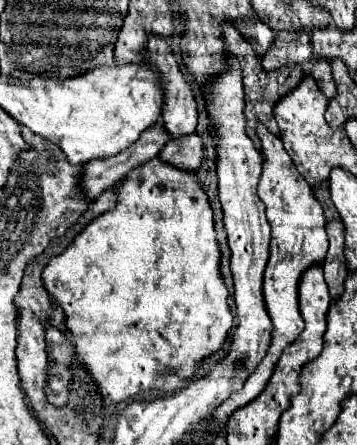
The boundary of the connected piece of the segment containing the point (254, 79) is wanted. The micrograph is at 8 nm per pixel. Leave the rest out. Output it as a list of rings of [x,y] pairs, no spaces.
[[[225,20],[223,24],[223,40],[227,44],[227,50],[231,54],[235,54],[241,62],[241,70],[243,70],[243,86],[245,86],[245,118],[247,118],[247,134],[255,140],[255,144],[259,146],[259,140],[257,140],[257,134],[255,134],[255,124],[257,122],[263,122],[273,134],[279,134],[279,128],[277,128],[277,122],[273,120],[273,104],[283,98],[289,90],[293,90],[301,78],[303,78],[303,72],[301,68],[279,68],[279,72],[265,72],[261,68],[261,62],[257,58],[257,54],[253,52],[253,46],[249,44],[249,40],[241,38],[241,34],[237,34],[237,28],[233,24],[229,24],[229,20]]]

